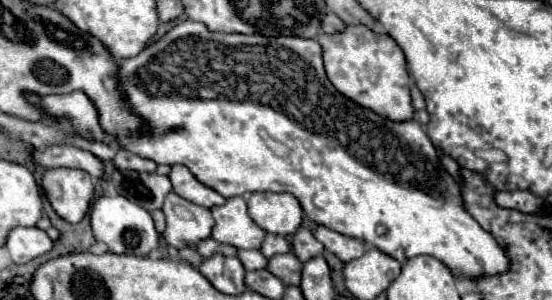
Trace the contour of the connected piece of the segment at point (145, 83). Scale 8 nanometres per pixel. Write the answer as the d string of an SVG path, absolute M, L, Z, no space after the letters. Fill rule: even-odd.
M184 20L180 24L176 24L168 34L164 34L158 42L146 46L138 56L134 58L126 58L126 60L118 60L118 88L124 92L126 104L130 106L130 110L140 116L144 120L144 130L146 132L138 132L126 138L118 138L118 136L110 136L102 130L100 122L98 122L98 112L96 106L92 104L92 100L76 90L70 94L48 94L48 96L40 96L40 94L30 94L24 92L24 98L34 104L36 108L40 108L44 112L46 118L54 118L60 124L64 124L68 130L72 130L74 134L88 138L92 142L102 142L108 146L120 146L126 148L138 156L144 156L148 160L154 160L156 164L184 164L204 186L220 192L224 198L232 198L232 196L242 196L246 192L290 192L298 198L304 214L316 222L316 224L324 224L326 228L332 228L344 236L352 236L358 240L364 240L366 244L380 248L380 252L392 256L394 260L400 260L404 264L404 260L412 258L412 256L420 256L420 254L428 254L434 256L438 260L442 260L456 276L464 278L464 280L478 280L482 276L496 276L496 274L504 274L508 272L510 260L506 254L506 246L498 244L498 240L486 232L474 218L472 214L464 208L464 200L462 200L462 186L446 172L446 168L442 166L438 152L434 148L434 144L430 142L428 134L422 130L422 126L416 120L404 120L404 122L394 122L388 118L378 116L376 112L364 108L362 114L362 106L358 106L356 102L352 102L350 98L346 100L344 94L340 94L334 86L330 92L330 80L324 72L322 66L322 48L316 40L306 40L306 38L296 38L296 36L278 36L278 38L266 38L260 34L224 34L224 32L210 32L204 24L194 22L194 20ZM384 226L384 234L378 234L376 228Z

